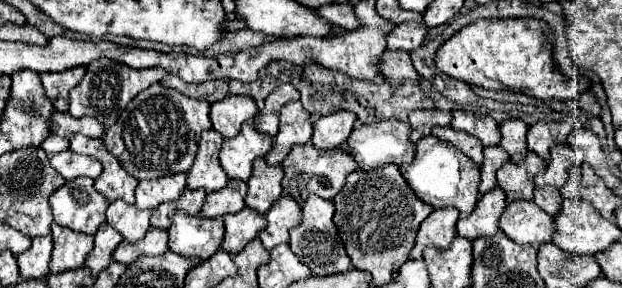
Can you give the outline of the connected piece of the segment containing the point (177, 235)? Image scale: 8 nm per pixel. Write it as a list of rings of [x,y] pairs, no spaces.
[[[176,212],[168,234],[168,246],[172,252],[208,260],[224,240],[224,222],[222,218],[202,218]]]

